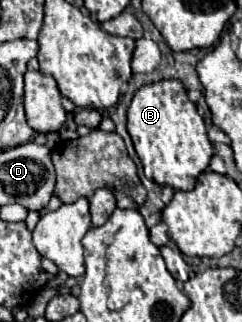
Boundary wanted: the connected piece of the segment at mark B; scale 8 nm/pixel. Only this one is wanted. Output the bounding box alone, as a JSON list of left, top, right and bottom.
[128,79,214,191]

